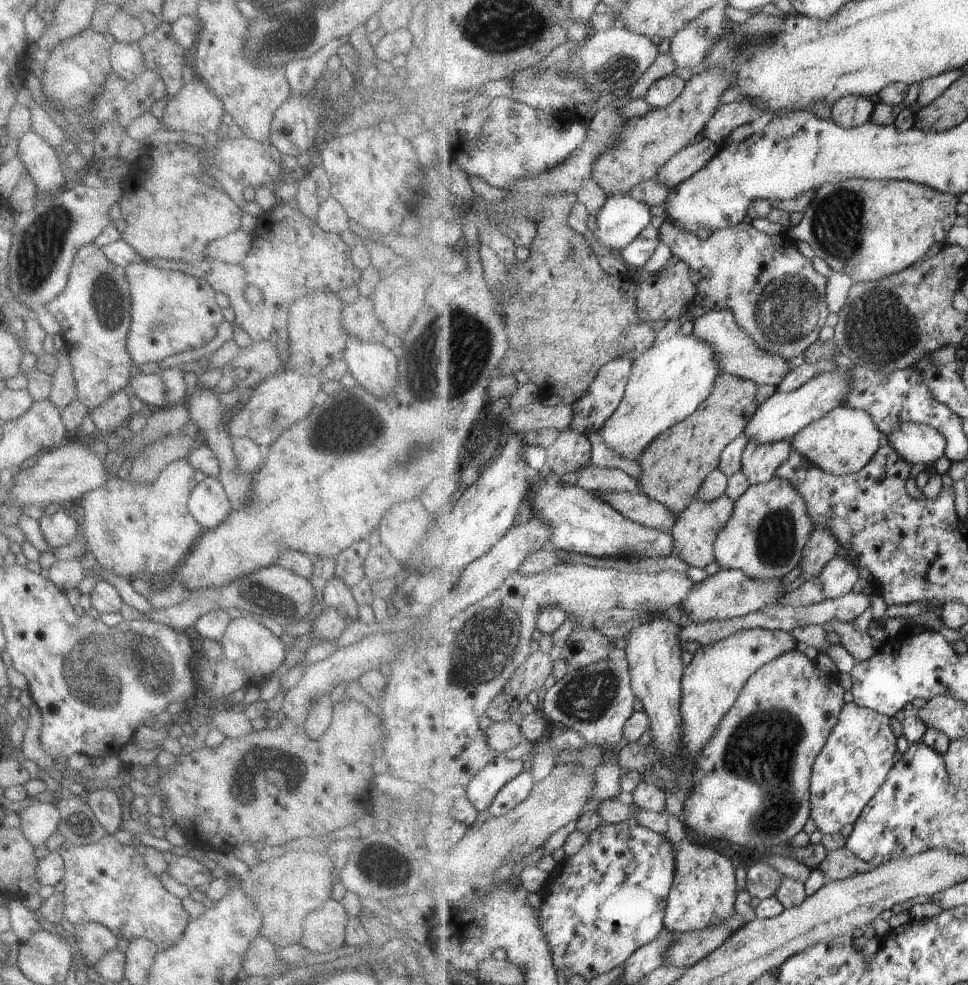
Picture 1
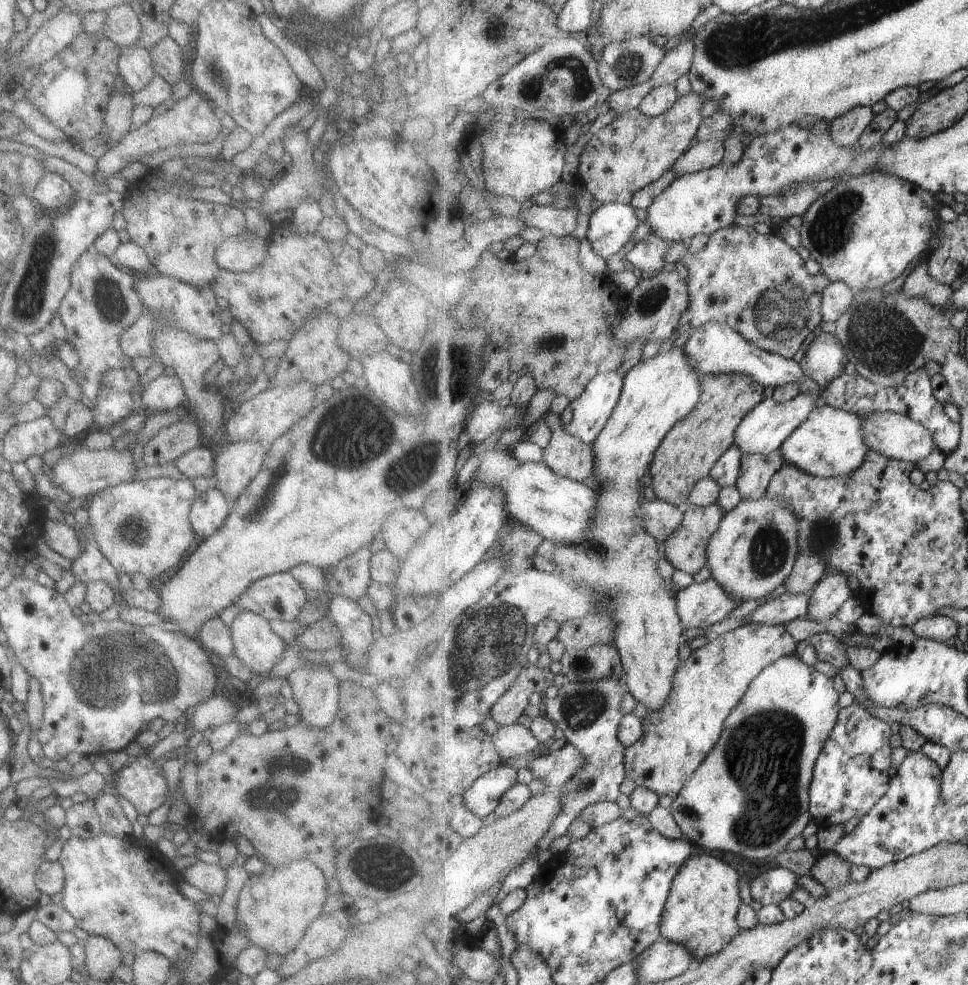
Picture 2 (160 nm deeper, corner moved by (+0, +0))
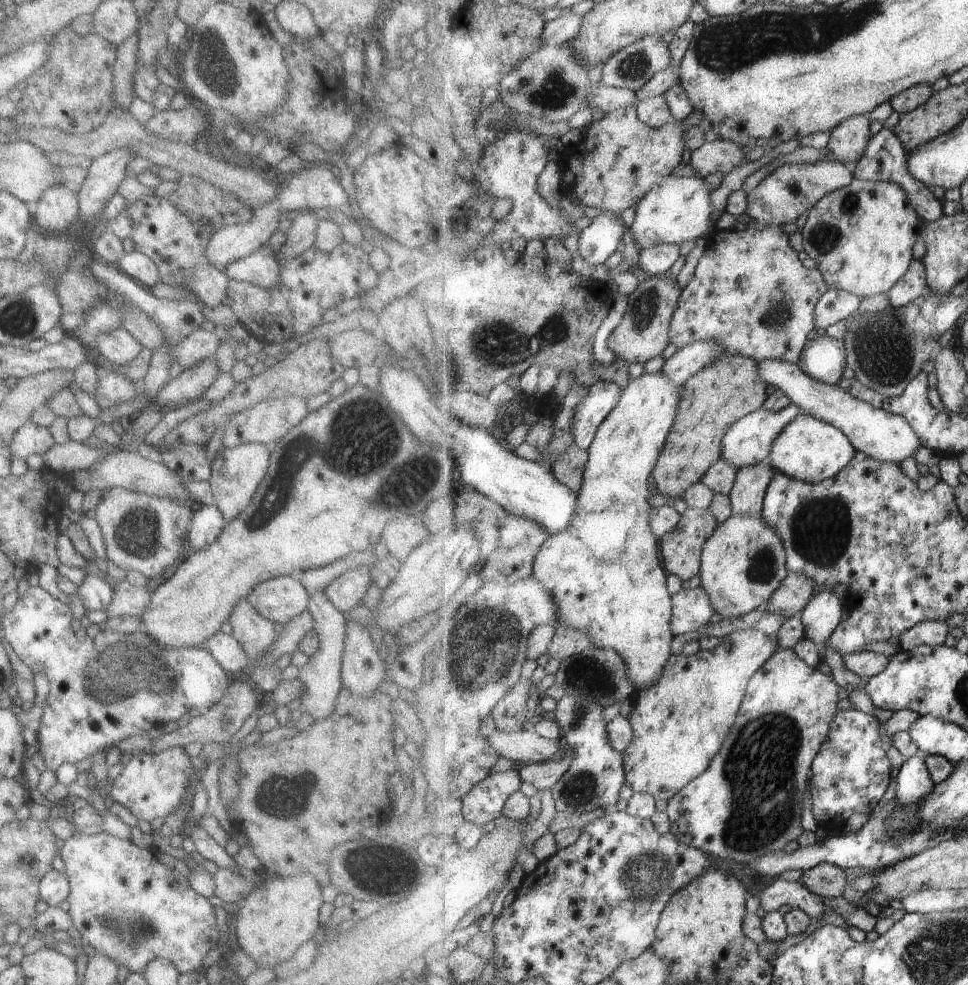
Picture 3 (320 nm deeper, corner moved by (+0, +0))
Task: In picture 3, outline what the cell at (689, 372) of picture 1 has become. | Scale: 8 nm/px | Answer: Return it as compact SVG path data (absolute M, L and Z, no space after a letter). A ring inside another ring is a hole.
M662 370L650 373L644 372L638 378L630 379L626 387L622 388L621 401L617 404L617 409L613 410L613 413L610 413L605 422L601 424L600 430L597 432L596 438L588 451L590 458L587 462L583 486L579 492L579 500L577 500L577 514L575 514L571 526L565 532L551 535L548 541L544 543L540 553L536 556L536 564L532 574L545 588L549 588L549 592L553 594L553 598L557 602L557 612L559 612L561 622L555 625L556 628L558 626L561 626L561 628L571 626L571 628L585 630L591 637L592 645L615 650L625 662L629 678L633 682L633 686L637 688L637 692L651 688L661 678L661 674L665 672L667 662L671 660L671 646L673 646L673 640L675 640L675 632L673 632L672 626L674 605L672 596L667 590L667 574L665 574L665 570L661 566L661 560L659 560L659 542L657 542L657 536L653 534L652 530L653 506L649 502L649 498L651 498L649 484L651 484L653 470L656 469L665 444L668 442L673 424L677 420L681 396L683 396L683 387L677 386L673 378L669 380Z

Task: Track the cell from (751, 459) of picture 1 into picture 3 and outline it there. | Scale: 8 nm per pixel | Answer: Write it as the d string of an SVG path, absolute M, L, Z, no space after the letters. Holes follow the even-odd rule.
M766 461L739 468L733 491L730 493L734 514L762 516L764 499L776 471Z

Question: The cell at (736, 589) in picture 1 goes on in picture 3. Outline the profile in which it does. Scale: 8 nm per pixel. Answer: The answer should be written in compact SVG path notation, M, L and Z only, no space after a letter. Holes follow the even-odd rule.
M703 586L693 590L681 589L672 596L672 600L674 605L672 626L675 635L700 630L716 613L709 592Z

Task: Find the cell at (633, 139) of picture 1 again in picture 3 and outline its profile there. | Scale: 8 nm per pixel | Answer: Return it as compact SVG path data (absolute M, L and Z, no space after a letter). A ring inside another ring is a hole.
M633 106L615 110L615 112L605 114L601 120L593 121L579 144L575 158L569 160L569 170L575 176L575 186L571 188L571 193L577 197L581 205L594 207L601 211L607 210L621 215L627 208L636 208L653 186L663 178L672 175L673 170L681 164L681 160L683 162L683 152L687 148L685 146L687 130L683 130L687 124L683 121L673 120L661 128L653 128L639 118Z

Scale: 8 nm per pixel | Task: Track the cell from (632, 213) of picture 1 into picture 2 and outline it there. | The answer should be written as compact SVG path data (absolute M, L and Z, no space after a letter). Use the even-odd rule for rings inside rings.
M611 202L594 212L586 238L595 254L607 260L623 246L631 244L631 236L641 223L635 209L631 204Z

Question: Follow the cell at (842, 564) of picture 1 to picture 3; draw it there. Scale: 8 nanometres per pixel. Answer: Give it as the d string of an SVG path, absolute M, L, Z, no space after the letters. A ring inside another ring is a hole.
M831 588L818 589L802 613L806 639L816 646L828 642L833 632L845 622L844 610L843 600L839 600Z

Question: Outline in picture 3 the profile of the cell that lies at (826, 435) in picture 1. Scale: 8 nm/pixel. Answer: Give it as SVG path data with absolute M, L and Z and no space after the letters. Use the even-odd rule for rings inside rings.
M803 413L785 426L785 430L773 444L768 462L776 472L783 472L802 482L820 484L837 477L857 454L851 438L841 428Z

